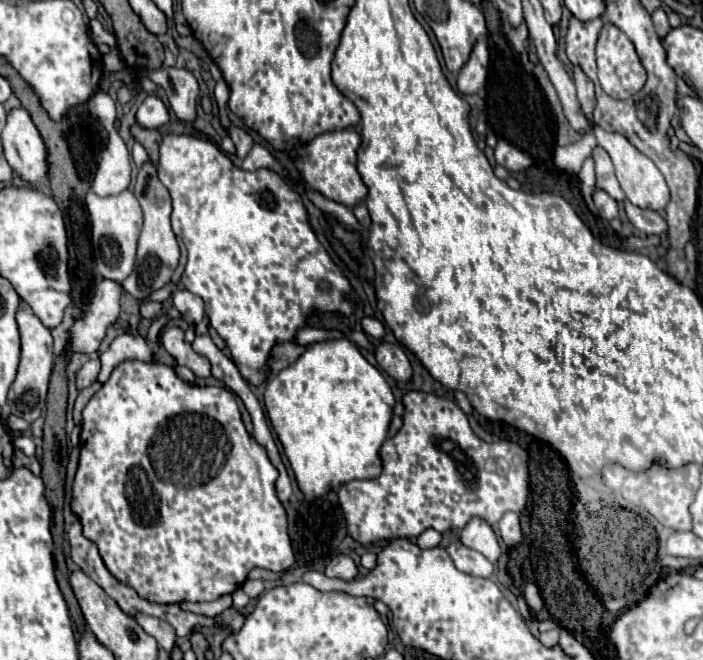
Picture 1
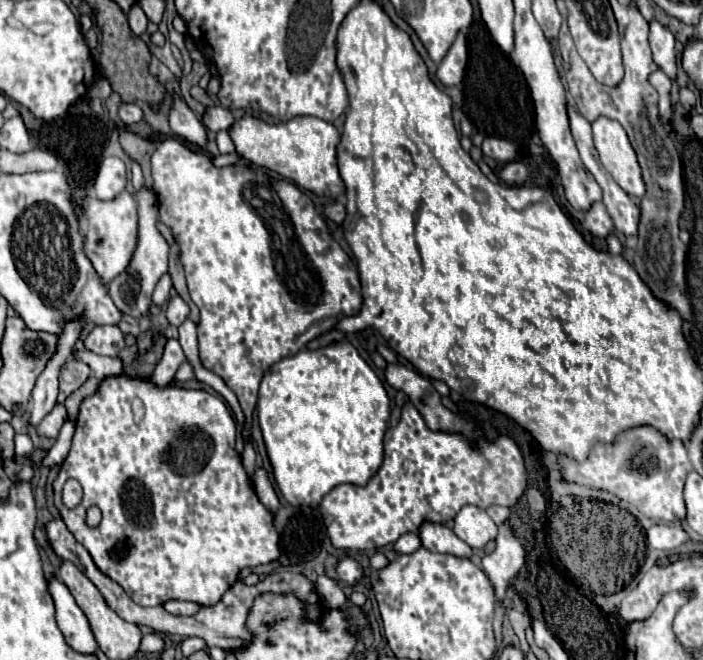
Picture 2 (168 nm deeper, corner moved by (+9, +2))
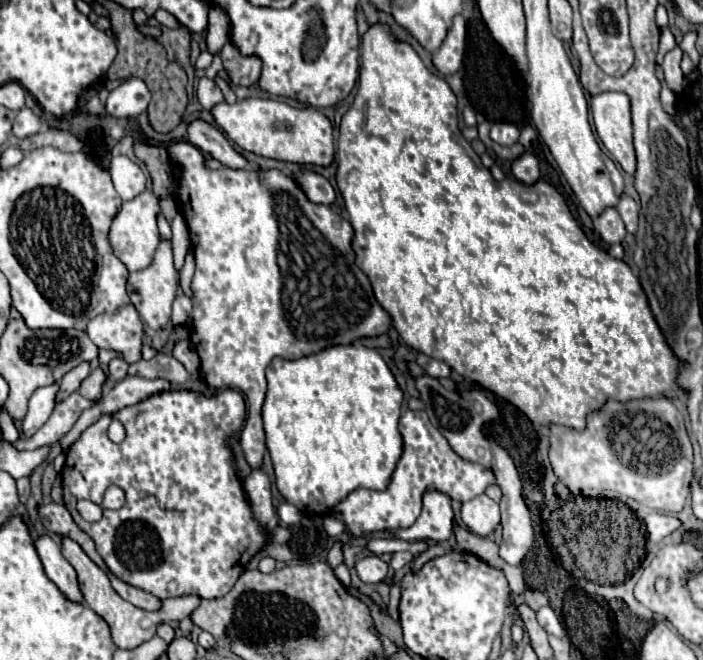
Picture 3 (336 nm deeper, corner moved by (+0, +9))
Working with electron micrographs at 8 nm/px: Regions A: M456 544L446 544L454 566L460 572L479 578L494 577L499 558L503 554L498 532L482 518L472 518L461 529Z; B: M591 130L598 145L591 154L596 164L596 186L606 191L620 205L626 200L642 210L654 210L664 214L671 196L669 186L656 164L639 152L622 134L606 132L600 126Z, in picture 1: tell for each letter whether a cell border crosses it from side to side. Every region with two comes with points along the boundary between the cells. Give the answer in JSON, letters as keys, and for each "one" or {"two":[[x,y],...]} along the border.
{"A":{"two":[[456,539],[468,547],[479,551],[496,566]]},"B":{"two":[[598,146],[608,155],[614,169],[615,178],[626,199]]}}

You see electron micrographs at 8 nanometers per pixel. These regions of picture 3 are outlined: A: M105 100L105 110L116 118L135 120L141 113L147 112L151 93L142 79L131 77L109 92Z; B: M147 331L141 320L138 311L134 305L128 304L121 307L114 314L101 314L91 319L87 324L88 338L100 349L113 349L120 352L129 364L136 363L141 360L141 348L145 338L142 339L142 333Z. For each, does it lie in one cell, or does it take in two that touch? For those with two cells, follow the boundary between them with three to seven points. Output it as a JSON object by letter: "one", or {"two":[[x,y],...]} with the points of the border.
{"A":"one","B":"one"}

